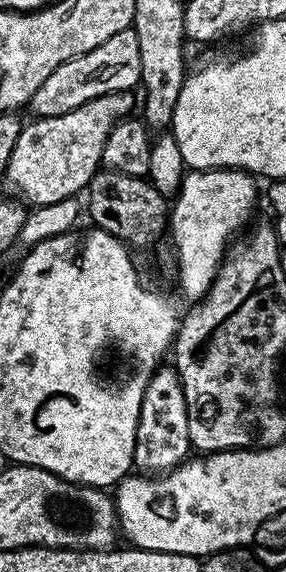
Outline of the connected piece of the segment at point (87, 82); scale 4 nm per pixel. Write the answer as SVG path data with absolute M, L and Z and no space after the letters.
M134 27L121 30L109 38L109 42L101 42L97 50L89 50L53 70L49 78L33 94L29 108L35 111L36 117L65 114L93 98L101 98L110 92L131 92L140 83L141 50L137 50L137 34Z

